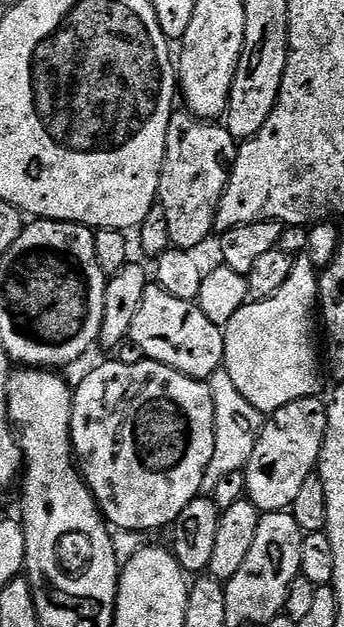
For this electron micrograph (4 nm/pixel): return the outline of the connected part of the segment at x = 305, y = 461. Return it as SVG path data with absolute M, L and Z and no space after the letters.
M313 395L281 406L281 410L270 413L259 432L253 458L249 458L243 477L247 483L246 499L251 500L260 513L288 511L305 478L316 471L327 433L327 404L319 399Z

